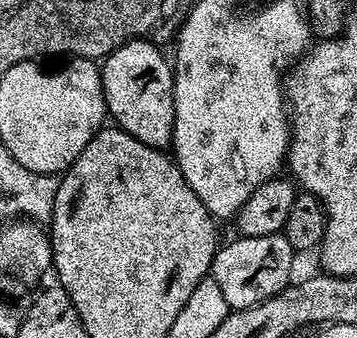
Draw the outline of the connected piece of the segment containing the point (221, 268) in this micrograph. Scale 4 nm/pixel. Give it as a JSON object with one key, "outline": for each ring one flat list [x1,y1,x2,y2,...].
{"outline":[[284,233,272,234,271,236,255,236,254,238,237,236,234,239,234,242,229,242,226,246,224,243,218,249,217,255,213,257,213,269,211,271,211,277,215,280,215,284,219,284,219,288,230,308,242,310,248,306,254,306,271,296,275,296,280,290,290,285,291,277,289,278,289,273,293,270,295,251,291,248,291,244,285,238]]}

